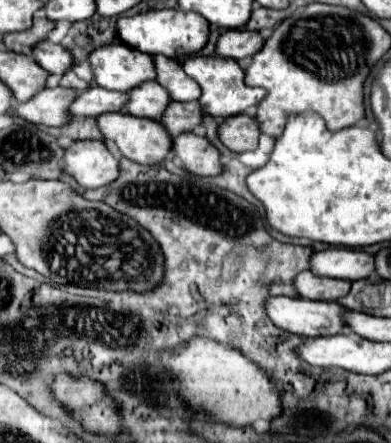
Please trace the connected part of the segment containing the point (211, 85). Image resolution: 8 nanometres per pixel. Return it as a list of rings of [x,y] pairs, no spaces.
[[[189,57],[185,63],[183,63],[183,69],[189,77],[193,77],[201,89],[203,89],[203,95],[199,99],[203,111],[211,117],[233,117],[233,115],[239,115],[239,113],[245,113],[247,109],[259,105],[259,101],[265,97],[267,91],[259,89],[259,87],[249,87],[243,83],[243,69],[237,61],[231,61],[231,59],[223,59],[223,57]]]

